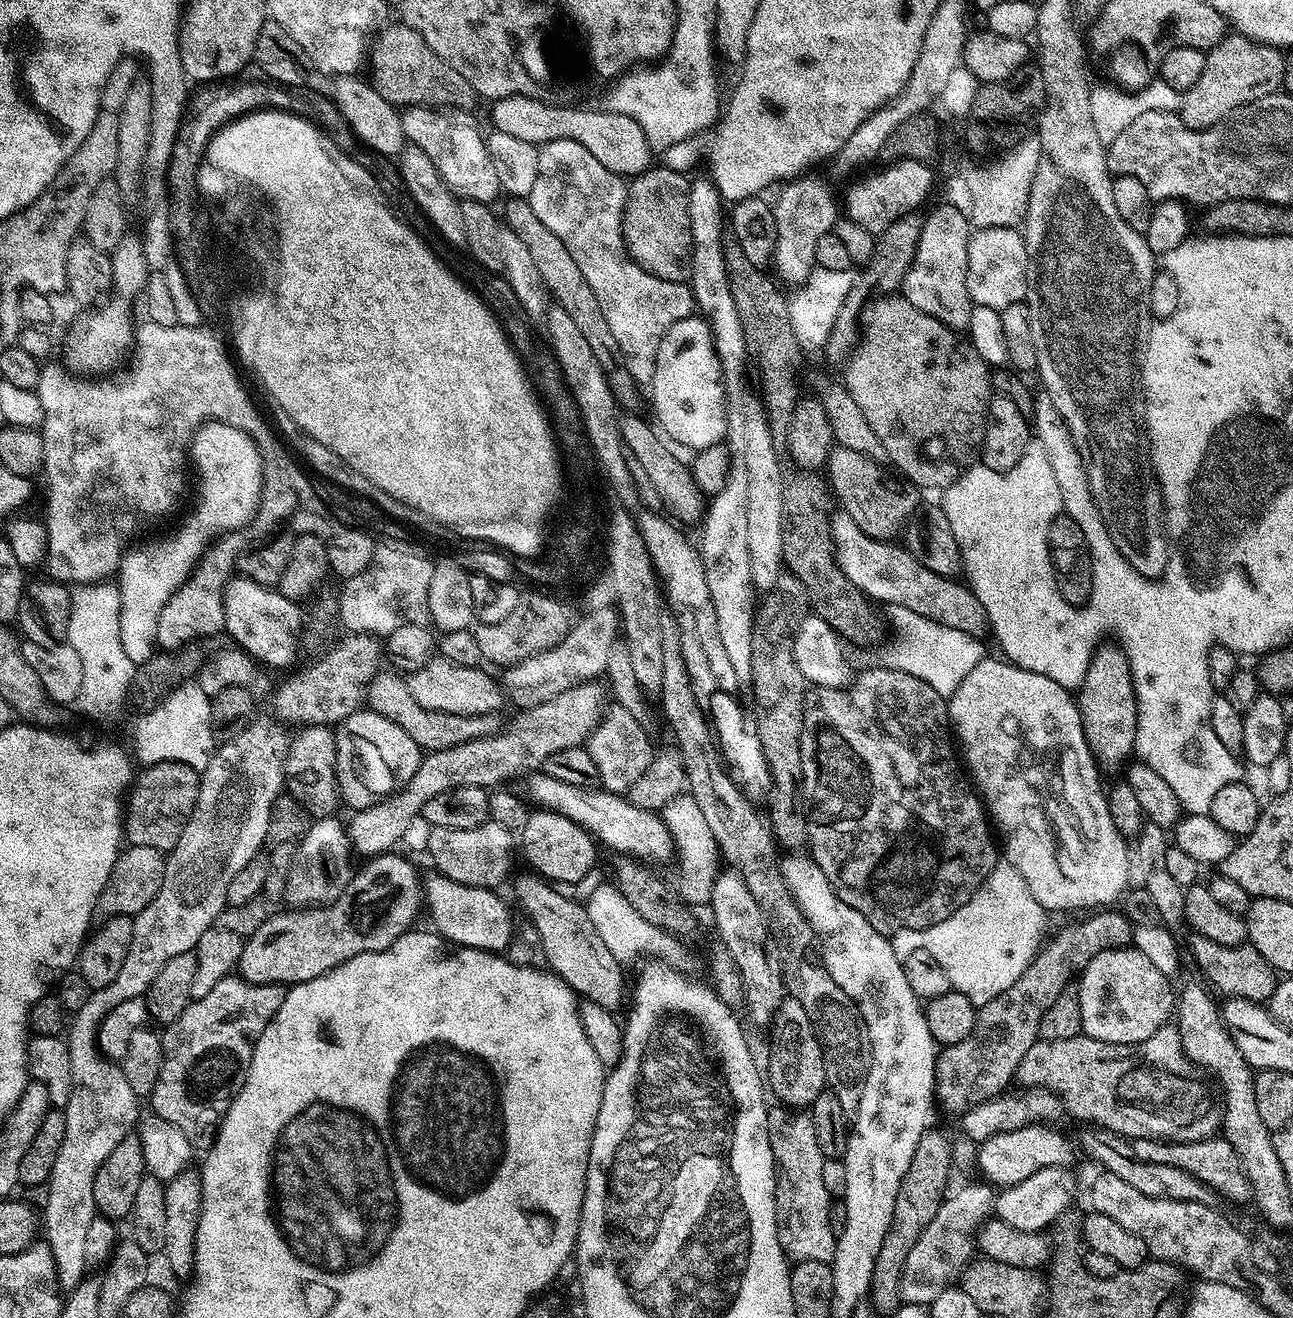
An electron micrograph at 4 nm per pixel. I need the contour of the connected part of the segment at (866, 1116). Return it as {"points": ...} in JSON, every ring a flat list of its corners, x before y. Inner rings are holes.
{"points":[[788,856,779,861,778,867,780,873,784,876,786,886,790,890,793,898,796,899,800,908,807,915,812,916,812,920,816,921,816,926,820,928,820,932,824,932,824,936,828,936,828,964,832,964,832,972,836,972,834,979,840,980,840,984,844,984,844,988,848,988,848,992,852,992,852,996,856,996,856,1000,860,1000,860,1008,864,1008,864,1016,868,1016,868,1024,872,1024,872,1044,876,1044,876,1068,872,1068,872,1080,868,1080,868,1092,864,1094,864,1105,861,1107,860,1115,860,1136,856,1136,856,1140,920,1140,922,1134,927,1132,932,1120,932,1100,937,1099,936,1095,936,1058,938,1055,938,1045,936,1039,930,1034,930,1028,924,1028,924,1020,920,1020,920,1008,916,1008,916,1004,920,1001,920,997,916,996,914,990,910,988,904,973,904,965,901,957,896,957,896,952,892,949,893,941,889,937,883,936,881,932,872,932,870,922,866,922,866,918,862,918,862,914,858,914,858,910,854,910,850,906,846,906,846,902,842,902,842,898,838,898,835,888,826,878,826,874,822,874,822,870,816,865,815,860,805,858,805,860,795,860,794,857]]}

